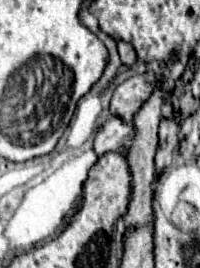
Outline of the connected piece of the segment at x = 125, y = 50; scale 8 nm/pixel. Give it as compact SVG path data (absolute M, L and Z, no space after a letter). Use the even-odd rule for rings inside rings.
M118 42L118 54L120 54L122 64L126 64L126 66L132 66L132 64L136 62L136 52L134 52L134 48L132 48L130 44L126 44L126 42Z

